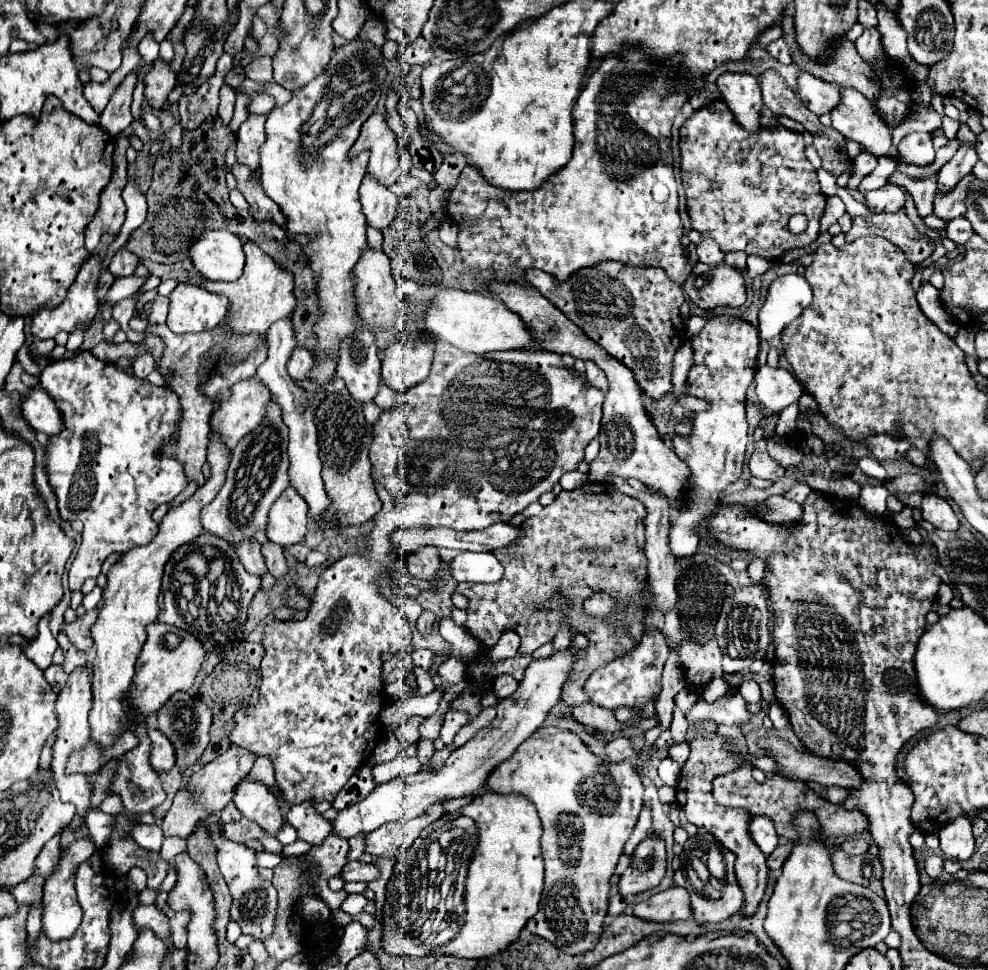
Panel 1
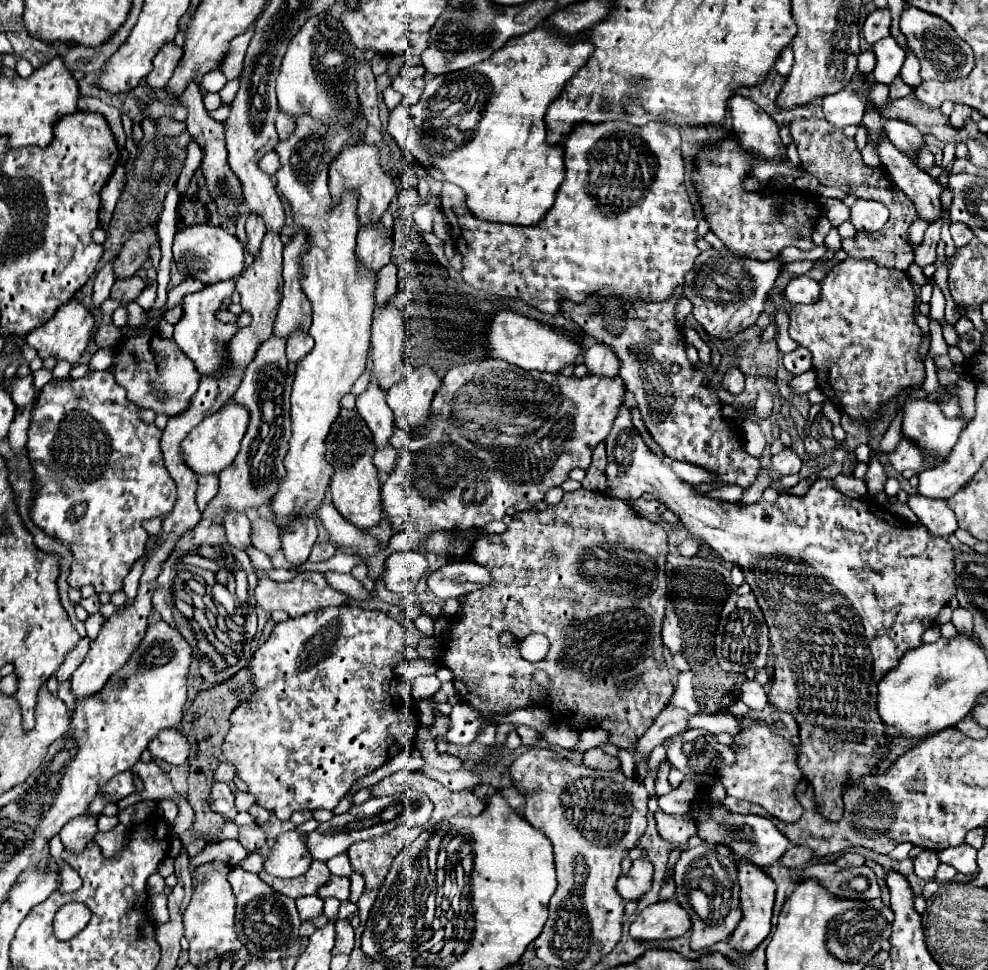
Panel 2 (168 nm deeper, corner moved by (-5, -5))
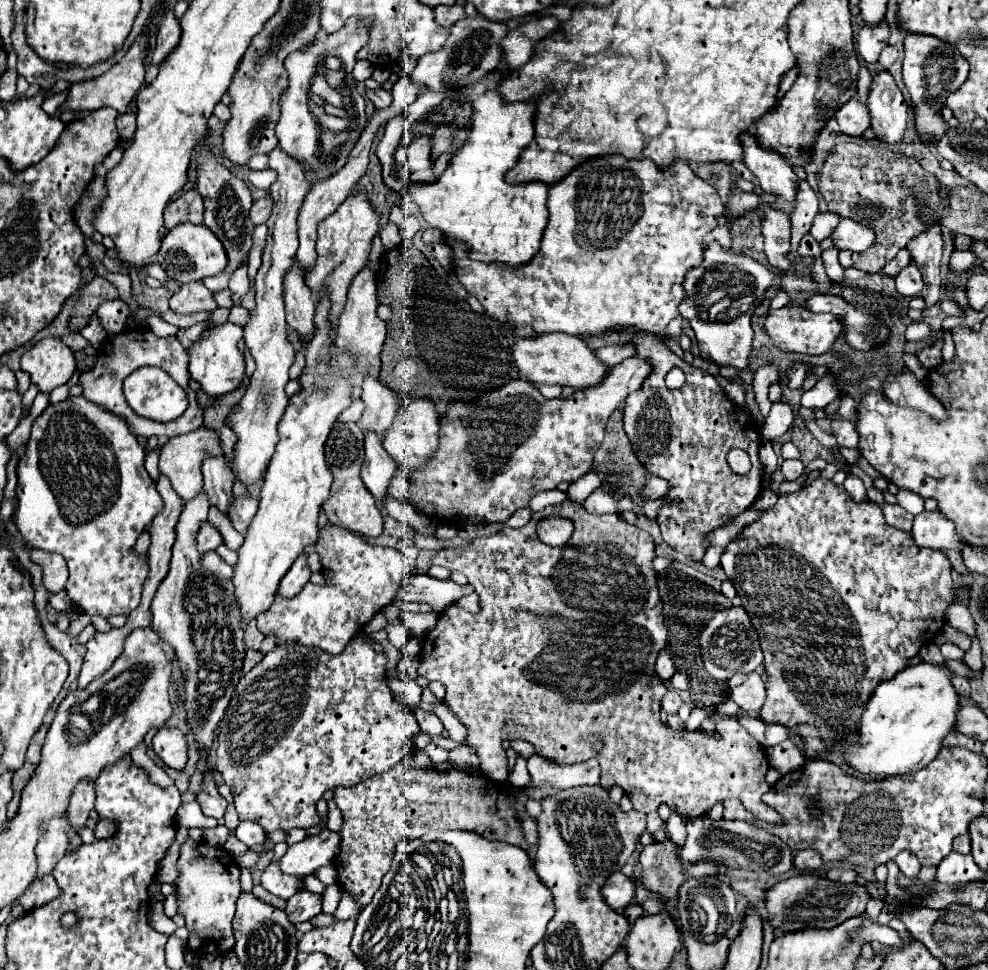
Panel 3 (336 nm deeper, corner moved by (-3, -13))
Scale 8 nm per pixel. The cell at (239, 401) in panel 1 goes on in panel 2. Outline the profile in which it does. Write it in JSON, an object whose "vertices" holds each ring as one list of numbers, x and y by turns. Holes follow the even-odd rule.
{"vertices":[[230,400,224,408,220,408,218,412,214,412,208,418,204,418,198,424,198,428,188,436,188,440,184,440,184,444,182,444,184,462,192,470,196,470,196,474,210,474,210,472,224,470,236,458,236,452,240,450,240,440,244,438,244,434,248,430,248,422,250,422,248,408,244,404]]}

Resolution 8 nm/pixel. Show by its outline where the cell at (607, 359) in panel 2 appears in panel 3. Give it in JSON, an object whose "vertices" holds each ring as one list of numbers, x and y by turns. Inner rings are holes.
{"vertices":[[618,344,618,346,598,348,598,350,596,350,596,356,598,356,608,368,614,368,614,366,620,364,622,360,626,360,626,358,630,358,630,356,636,356,634,352,636,352,636,348,632,348,630,344]]}

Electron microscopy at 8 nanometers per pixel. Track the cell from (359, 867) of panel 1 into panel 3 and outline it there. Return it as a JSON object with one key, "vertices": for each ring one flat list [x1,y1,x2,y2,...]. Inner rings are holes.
{"vertices":[[308,890,304,892,298,892,294,894,288,902,286,902,286,916,292,924,298,924,298,922,306,922,310,918,314,918,316,914,320,914,322,910,322,902,320,902,320,896,318,894,312,894]]}

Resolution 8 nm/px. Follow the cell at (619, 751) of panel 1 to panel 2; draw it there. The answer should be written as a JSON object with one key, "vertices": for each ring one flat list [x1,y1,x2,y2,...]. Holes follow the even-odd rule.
{"vertices":[[592,748,584,752,584,764,594,768,594,770,618,770,620,768,620,760,604,754,600,748]]}

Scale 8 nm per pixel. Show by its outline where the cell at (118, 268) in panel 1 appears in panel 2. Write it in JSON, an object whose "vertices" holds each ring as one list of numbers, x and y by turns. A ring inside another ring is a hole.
{"vertices":[[130,276,126,280,116,280,112,286,112,298,122,300,122,304,128,304,132,300,138,298,138,294,142,292,142,288,146,286,146,282,140,276]]}

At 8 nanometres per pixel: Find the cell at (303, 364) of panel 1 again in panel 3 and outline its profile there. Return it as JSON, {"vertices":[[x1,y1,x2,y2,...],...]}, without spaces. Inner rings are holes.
{"vertices":[[296,258,286,274,288,274,284,280,286,322,298,332,298,336,310,338,314,332,314,298,304,284,304,278,300,274,300,264]]}

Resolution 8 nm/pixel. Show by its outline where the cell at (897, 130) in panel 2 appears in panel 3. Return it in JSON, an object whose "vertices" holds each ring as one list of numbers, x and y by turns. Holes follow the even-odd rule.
{"vertices":[[890,72,872,76,866,106,872,114,872,128,884,144,898,144,906,130,906,102]]}

